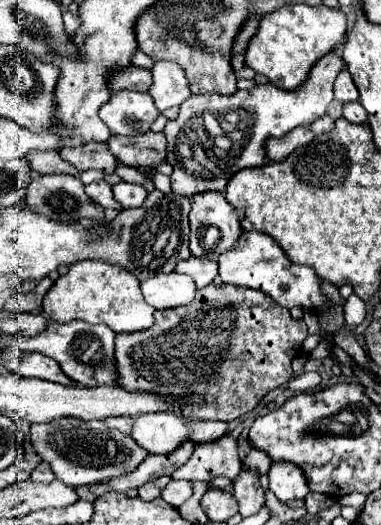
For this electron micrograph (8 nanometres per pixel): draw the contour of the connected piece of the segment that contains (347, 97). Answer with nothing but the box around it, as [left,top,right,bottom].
[335,69,357,103]

